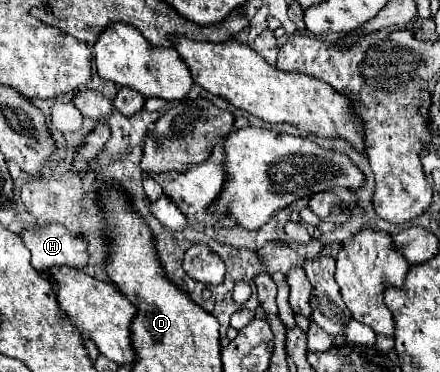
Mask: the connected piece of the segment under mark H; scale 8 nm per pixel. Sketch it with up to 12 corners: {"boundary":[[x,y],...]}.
{"boundary":[[59,223],[19,233],[33,267],[85,269],[87,239]]}

